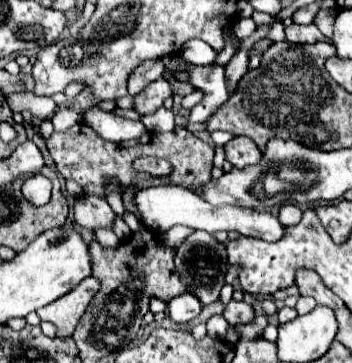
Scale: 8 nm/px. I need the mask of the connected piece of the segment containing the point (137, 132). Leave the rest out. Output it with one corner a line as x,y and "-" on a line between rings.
97,105
83,109
81,117
83,117
85,125
93,127
93,131
97,131
97,135
101,135
101,139
111,141
111,143
123,143
123,141
139,139
141,135
147,133
147,129
143,127
141,121
123,119
115,113
107,113
107,111
99,109

